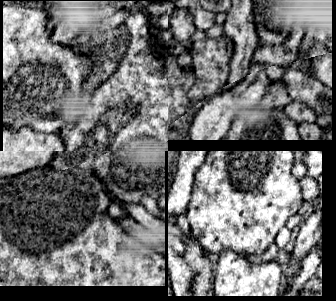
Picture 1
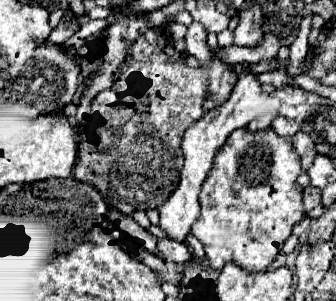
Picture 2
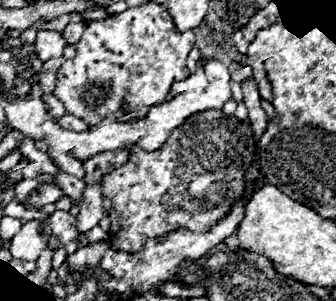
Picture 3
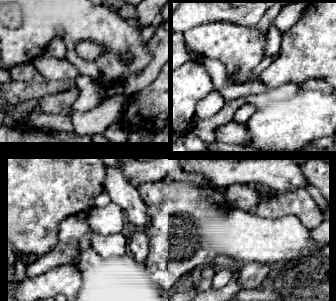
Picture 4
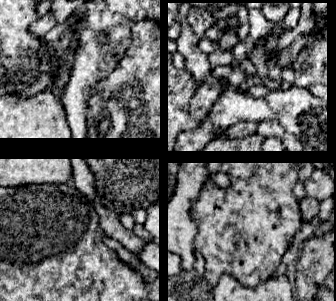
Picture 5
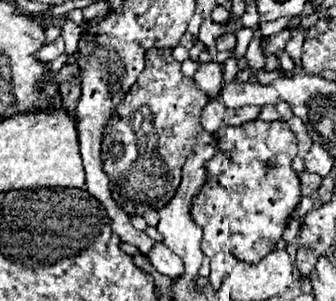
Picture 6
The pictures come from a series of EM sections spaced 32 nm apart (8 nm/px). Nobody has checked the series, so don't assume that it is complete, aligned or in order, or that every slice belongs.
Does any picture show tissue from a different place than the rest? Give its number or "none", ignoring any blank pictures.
4

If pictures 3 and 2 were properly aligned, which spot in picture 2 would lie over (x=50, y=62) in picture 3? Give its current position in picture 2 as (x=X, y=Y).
(x=311, y=160)

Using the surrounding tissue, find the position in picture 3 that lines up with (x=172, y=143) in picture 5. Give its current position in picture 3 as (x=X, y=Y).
(x=162, y=146)

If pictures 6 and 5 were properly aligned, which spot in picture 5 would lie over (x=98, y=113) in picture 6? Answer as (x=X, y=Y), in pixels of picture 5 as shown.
(x=88, y=87)

